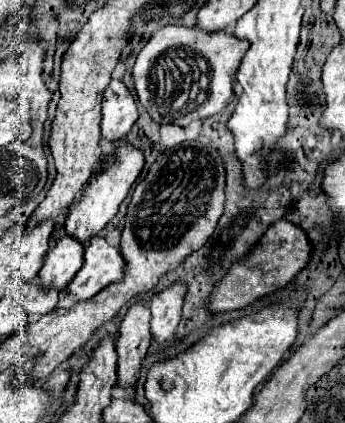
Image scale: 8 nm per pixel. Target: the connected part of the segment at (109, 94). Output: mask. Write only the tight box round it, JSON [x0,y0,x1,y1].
[101,81,139,141]

